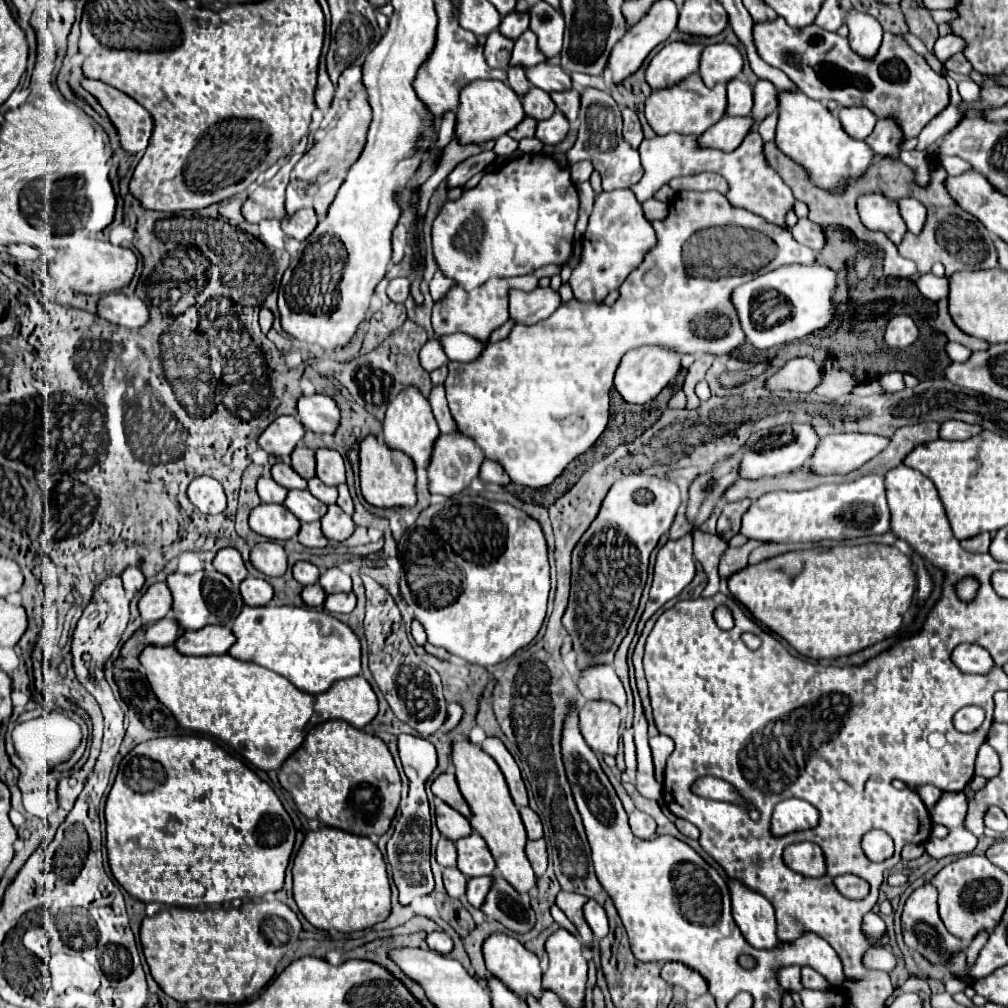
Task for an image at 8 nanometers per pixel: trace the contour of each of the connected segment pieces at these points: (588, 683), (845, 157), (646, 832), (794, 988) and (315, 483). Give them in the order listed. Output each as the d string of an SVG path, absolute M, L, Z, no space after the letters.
M600 665L600 667L590 667L582 671L578 679L578 689L586 701L594 699L606 699L614 703L622 715L626 713L626 691L614 671L612 665Z
M780 93L778 101L780 101L780 111L778 111L778 127L776 127L776 139L774 139L776 147L784 155L790 155L790 159L794 159L794 163L798 163L802 169L806 169L814 187L818 185L824 191L842 195L842 191L846 191L848 183L854 183L854 179L860 179L870 169L870 165L874 161L878 161L878 155L874 155L874 151L870 151L870 147L864 141L850 139L842 131L840 121L836 117L832 117L832 113L820 101L814 101L814 99L806 97L804 93Z
M638 809L634 813L630 813L630 827L632 827L632 833L640 839L650 839L650 837L654 837L654 831L656 831L654 819Z
M784 967L784 969L780 969L778 981L790 993L798 993L798 991L804 989L804 985L800 981L800 967Z
M312 477L312 479L308 481L308 491L310 491L316 499L320 499L322 503L326 503L326 505L336 503L336 497L338 497L336 487L328 487L328 485L324 485L318 477Z

